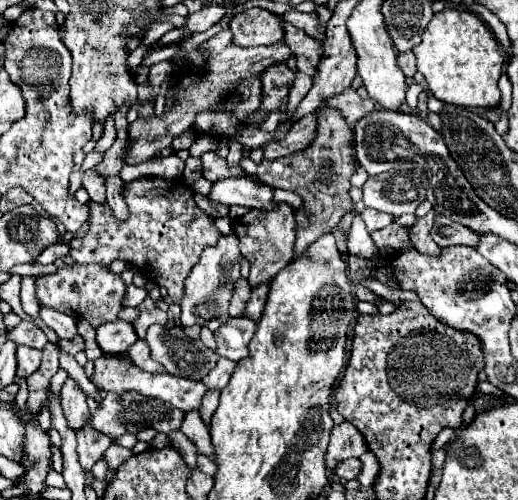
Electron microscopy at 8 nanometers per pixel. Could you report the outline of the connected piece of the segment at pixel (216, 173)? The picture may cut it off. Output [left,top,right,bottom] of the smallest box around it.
[200,151,250,181]

